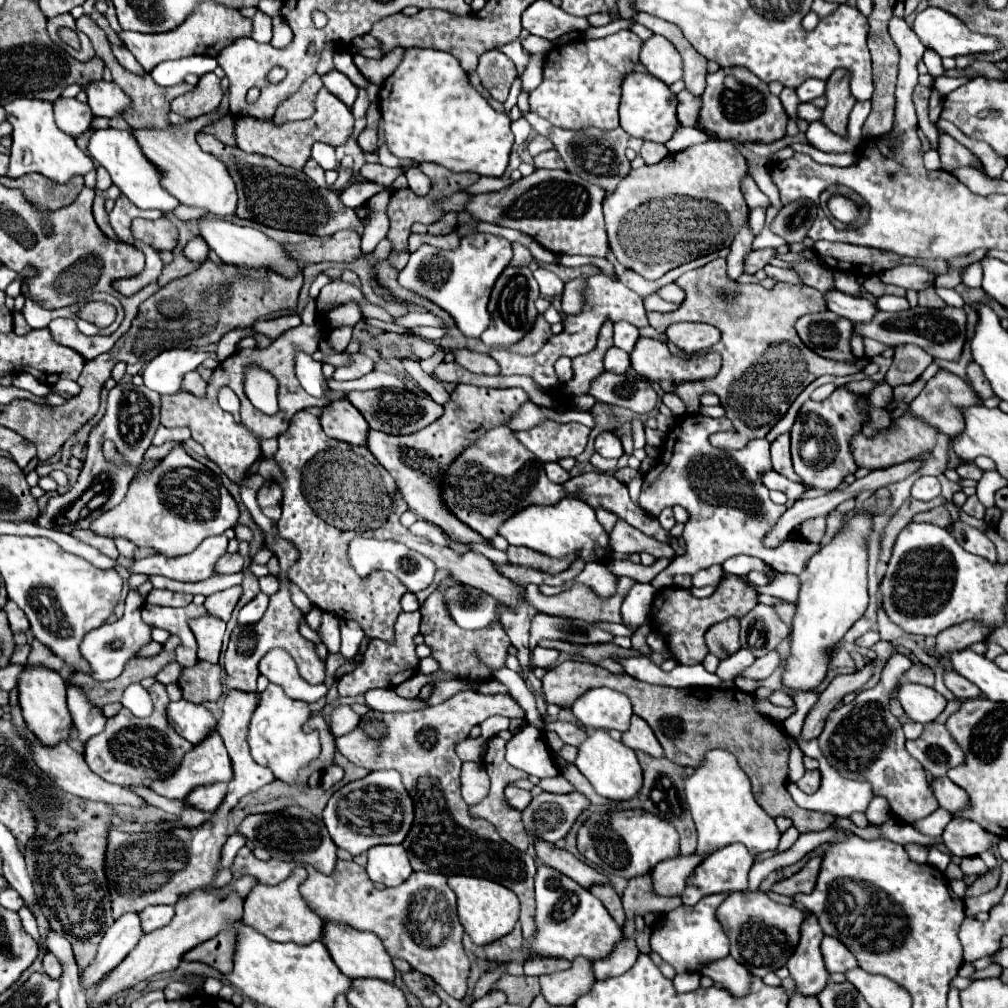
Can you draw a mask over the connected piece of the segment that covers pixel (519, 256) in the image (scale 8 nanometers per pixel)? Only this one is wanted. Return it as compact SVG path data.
M514 242L512 248L514 248L514 258L509 263L511 266L528 266L534 260L532 254L530 254L530 250L524 244Z

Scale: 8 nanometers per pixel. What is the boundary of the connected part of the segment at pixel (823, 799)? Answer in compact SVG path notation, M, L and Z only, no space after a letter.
M800 742L800 748L802 748L802 752L804 752L806 756L810 756L810 758L814 758L814 760L820 762L820 774L822 774L820 788L818 788L818 792L814 792L814 794L804 794L804 792L798 790L794 784L788 786L790 796L794 798L794 802L796 802L800 808L818 810L818 812L832 812L832 814L836 814L836 816L850 816L850 814L854 814L854 812L866 812L866 808L868 808L868 804L870 804L872 796L874 796L870 782L866 782L866 780L858 782L858 780L848 780L848 778L844 778L834 766L828 764L828 760L824 758L824 754L822 754L818 742L804 742L804 744Z

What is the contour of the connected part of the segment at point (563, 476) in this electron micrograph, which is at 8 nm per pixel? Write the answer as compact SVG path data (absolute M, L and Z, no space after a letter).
M546 462L544 470L546 470L548 478L556 484L564 484L566 480L570 480L570 472L566 472L558 462Z

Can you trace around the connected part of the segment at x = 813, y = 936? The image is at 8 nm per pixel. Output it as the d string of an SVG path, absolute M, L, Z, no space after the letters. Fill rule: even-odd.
M808 914L802 924L802 938L798 950L788 960L788 970L792 980L796 982L796 992L802 996L818 996L828 984L828 970L824 966L824 958L820 952L820 942L824 938L818 920Z

